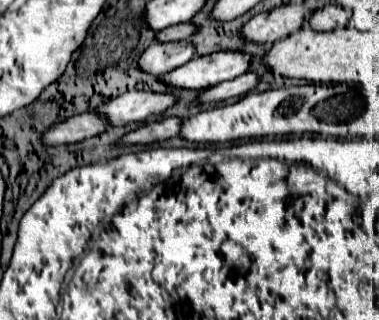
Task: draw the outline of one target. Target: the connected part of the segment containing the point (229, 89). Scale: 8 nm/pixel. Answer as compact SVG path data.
M244 73L244 75L240 75L240 77L232 79L232 81L224 81L224 83L216 85L216 87L206 89L200 101L204 101L204 103L208 103L208 101L224 101L224 99L228 99L228 97L246 95L246 93L252 91L260 81L262 81L260 75L256 75L256 73Z

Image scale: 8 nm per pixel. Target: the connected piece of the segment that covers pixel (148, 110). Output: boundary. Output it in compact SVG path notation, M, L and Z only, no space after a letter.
M128 91L106 105L98 107L102 115L108 115L112 125L126 125L132 121L146 121L148 117L162 115L166 109L176 105L174 93L152 93L152 91Z

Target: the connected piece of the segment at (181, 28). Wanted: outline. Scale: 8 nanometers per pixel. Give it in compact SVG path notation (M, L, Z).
M180 23L180 25L172 25L168 29L162 29L156 37L158 41L182 41L182 39L190 39L194 33L198 31L198 27L194 23Z

